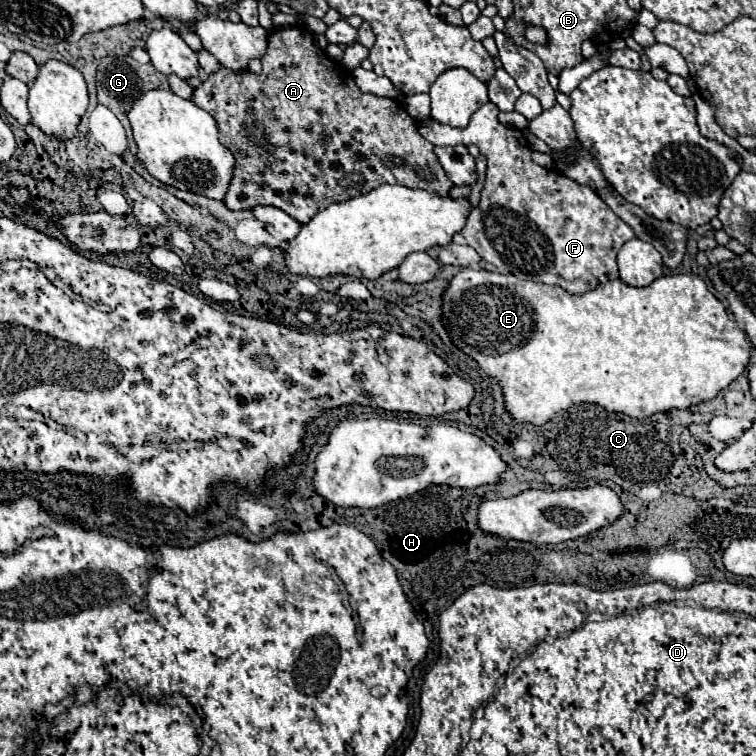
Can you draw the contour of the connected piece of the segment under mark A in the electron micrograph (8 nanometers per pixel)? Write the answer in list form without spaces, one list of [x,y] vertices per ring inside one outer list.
[[[301,24],[273,32],[261,62],[261,76],[249,70],[231,72],[229,68],[221,68],[193,94],[193,102],[217,120],[221,142],[237,160],[235,176],[225,196],[227,208],[249,210],[257,204],[269,204],[305,224],[329,204],[367,194],[381,184],[401,184],[439,196],[449,194],[453,182],[441,168],[433,144],[417,132],[417,122],[397,100],[363,94],[353,76],[345,68],[341,70],[341,66],[315,44],[315,36],[303,32]]]

